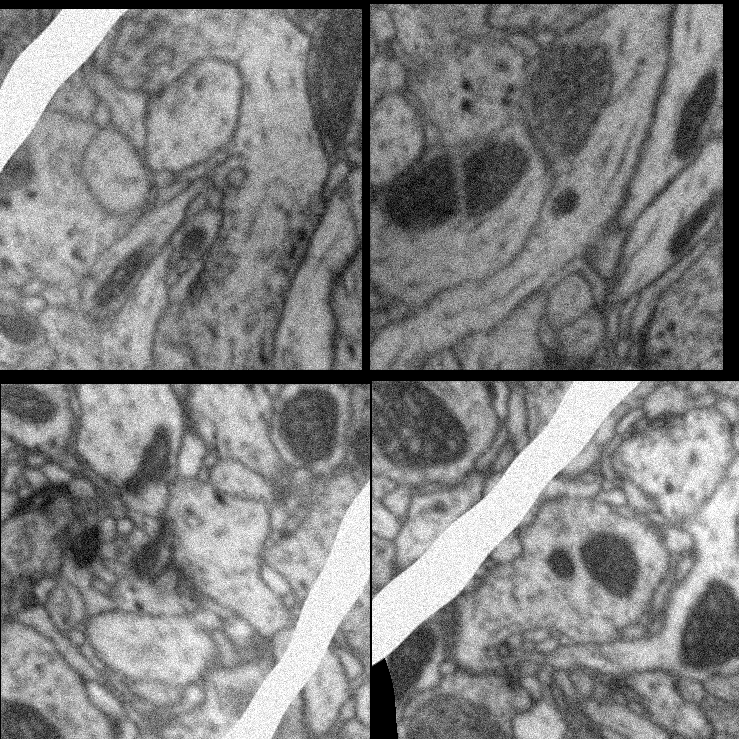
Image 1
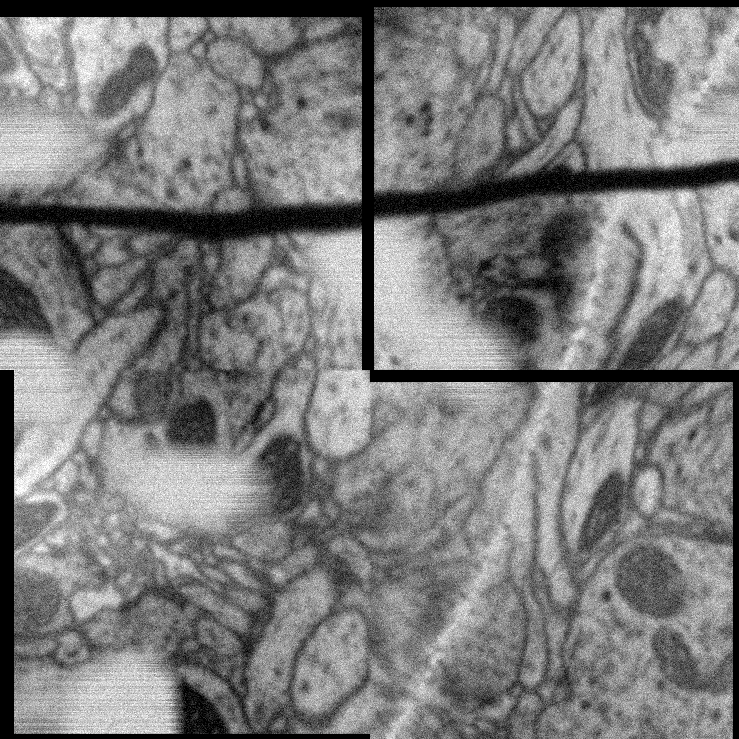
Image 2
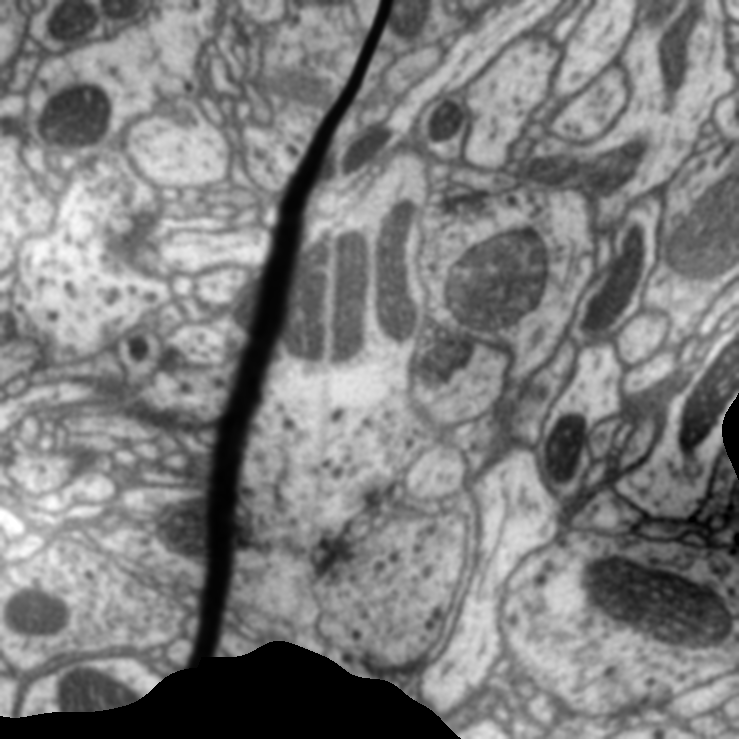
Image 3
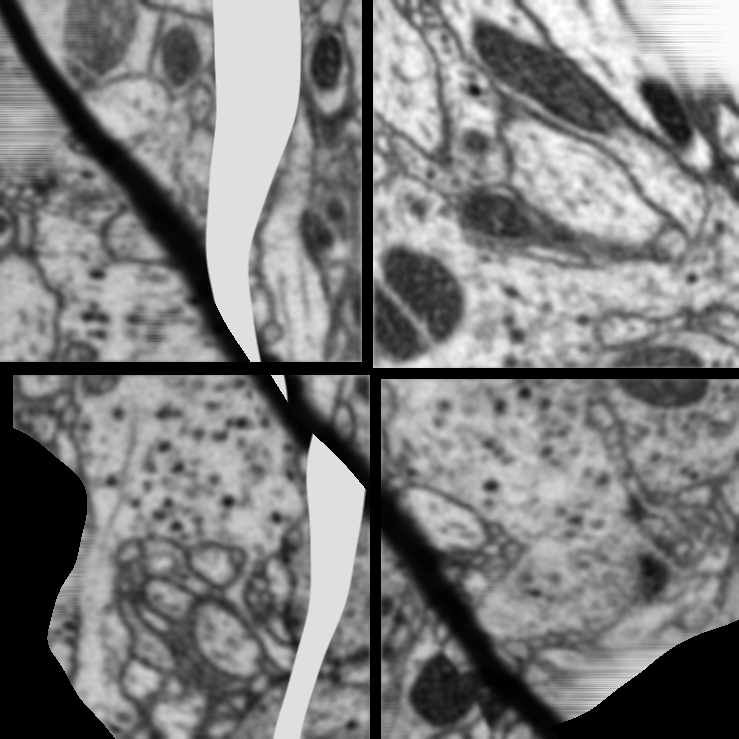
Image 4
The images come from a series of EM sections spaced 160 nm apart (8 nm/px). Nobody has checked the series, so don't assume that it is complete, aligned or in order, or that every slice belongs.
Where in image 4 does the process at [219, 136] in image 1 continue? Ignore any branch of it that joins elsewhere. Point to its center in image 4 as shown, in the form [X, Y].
[398, 74]

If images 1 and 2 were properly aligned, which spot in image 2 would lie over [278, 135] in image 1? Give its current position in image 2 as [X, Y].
[602, 85]

